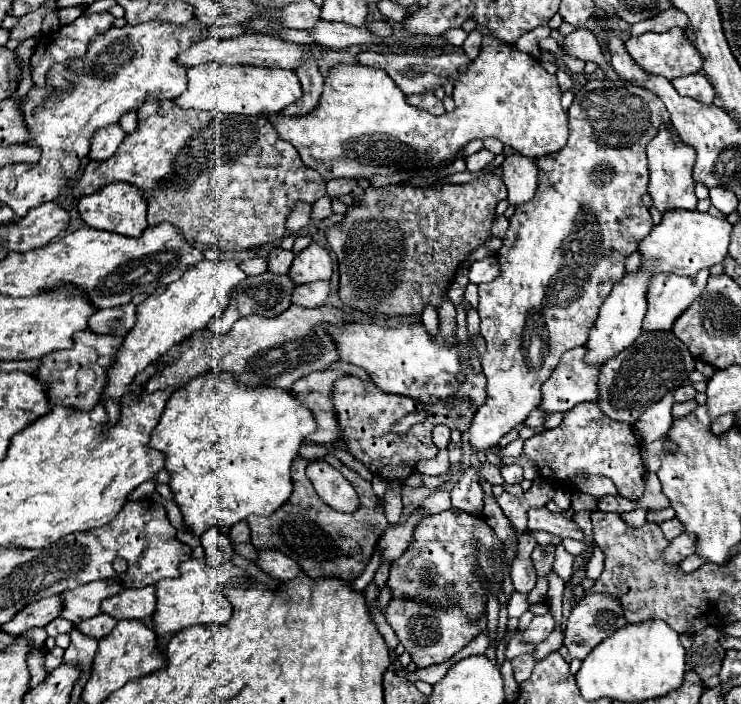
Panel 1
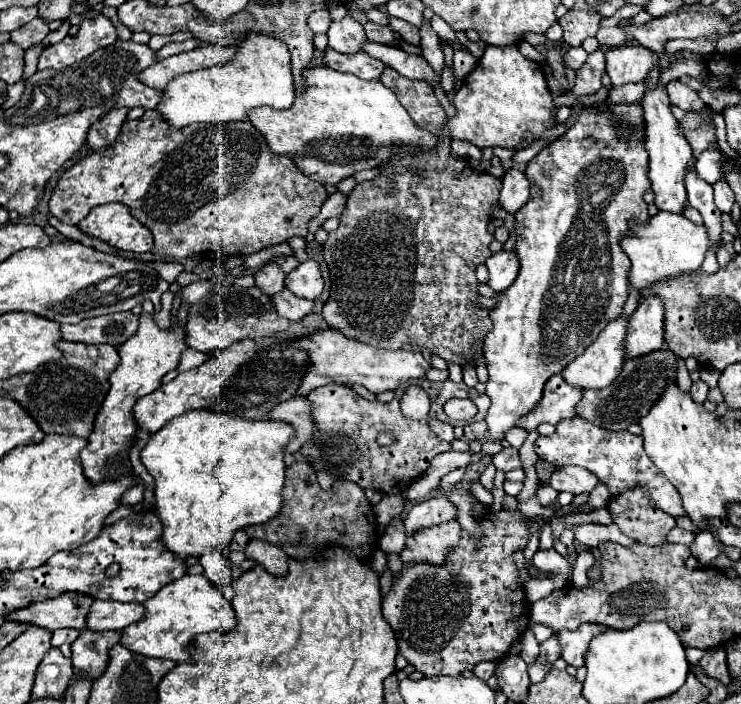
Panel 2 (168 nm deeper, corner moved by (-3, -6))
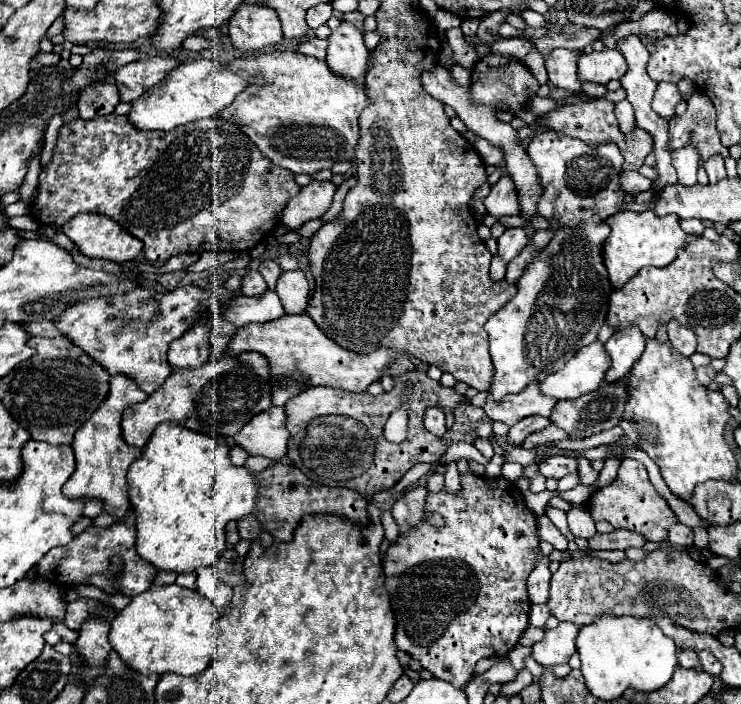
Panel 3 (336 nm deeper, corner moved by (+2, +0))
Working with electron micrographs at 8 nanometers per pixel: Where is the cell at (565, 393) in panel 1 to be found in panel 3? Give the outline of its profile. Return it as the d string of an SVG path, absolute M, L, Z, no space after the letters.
M532 382L532 384L528 384L528 388L524 388L524 392L504 396L504 400L500 400L500 404L496 404L492 400L492 396L488 394L482 410L486 412L486 416L490 420L504 422L506 426L514 426L518 420L532 416L532 414L550 416L554 404L556 404L556 400L544 396L540 392L540 386L536 382Z

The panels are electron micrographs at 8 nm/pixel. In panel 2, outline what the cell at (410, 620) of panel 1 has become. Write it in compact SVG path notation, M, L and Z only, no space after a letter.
M499 510L499 514L493 514L493 516L485 516L483 520L479 520L481 526L483 526L483 548L475 548L473 540L469 538L469 534L463 530L461 532L461 544L451 552L451 556L447 558L447 562L443 566L405 566L401 570L401 574L393 580L393 586L391 586L391 592L383 598L383 616L385 620L391 624L395 636L397 636L397 644L399 644L399 652L407 658L407 662L411 666L415 666L415 670L419 670L425 678L433 678L433 676L461 676L463 670L473 670L475 664L483 662L483 660L501 660L505 658L505 654L509 652L511 644L517 642L525 628L527 628L527 622L529 622L529 602L525 598L525 592L519 584L519 572L517 572L517 566L513 562L513 552L517 548L525 548L527 540L529 540L529 530L521 518L519 512L507 512L507 510Z

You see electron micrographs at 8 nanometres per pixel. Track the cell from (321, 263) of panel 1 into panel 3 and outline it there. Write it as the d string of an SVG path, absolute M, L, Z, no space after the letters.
M302 270L284 272L278 278L276 294L280 296L280 302L286 314L302 314L308 306L308 292L310 292L310 286Z

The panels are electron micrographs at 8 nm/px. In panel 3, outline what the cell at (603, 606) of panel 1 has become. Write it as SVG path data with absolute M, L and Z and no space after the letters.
M560 622L558 628L546 630L544 638L532 646L532 658L544 668L552 668L556 664L566 664L570 656L576 652L574 642L580 626L572 622Z

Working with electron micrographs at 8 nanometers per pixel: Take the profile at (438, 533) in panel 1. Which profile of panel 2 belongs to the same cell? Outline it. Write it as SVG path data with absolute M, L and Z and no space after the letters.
M457 520L443 522L427 530L419 530L407 540L399 556L405 566L409 564L441 566L447 562L447 556L451 554L453 546L457 546L459 534L461 534L461 526Z

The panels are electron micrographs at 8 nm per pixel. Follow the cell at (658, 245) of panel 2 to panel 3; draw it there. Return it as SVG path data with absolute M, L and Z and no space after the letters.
M652 210L646 212L616 212L606 224L612 228L608 240L604 240L604 266L614 288L622 288L642 266L668 266L678 248L686 240L686 232L680 228L678 216L656 216Z

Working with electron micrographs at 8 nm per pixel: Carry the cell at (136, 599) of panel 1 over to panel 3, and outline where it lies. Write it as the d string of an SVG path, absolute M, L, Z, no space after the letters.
M76 598L68 604L66 608L66 618L64 624L72 630L80 630L82 622L90 616L90 610L94 610L98 606L98 600L84 600L84 598Z

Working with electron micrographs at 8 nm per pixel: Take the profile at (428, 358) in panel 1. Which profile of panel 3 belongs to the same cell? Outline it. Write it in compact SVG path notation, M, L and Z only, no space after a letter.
M308 314L282 316L262 324L246 324L230 338L226 356L240 356L242 352L258 352L268 360L272 372L272 404L284 406L286 400L312 386L330 386L348 392L364 392L372 382L380 380L382 370L398 354L390 348L378 348L372 354L354 354L334 344Z

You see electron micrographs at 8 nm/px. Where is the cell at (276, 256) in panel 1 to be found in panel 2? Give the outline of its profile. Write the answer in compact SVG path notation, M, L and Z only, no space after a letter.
M277 262L265 264L259 272L255 272L255 284L269 296L281 292L285 288L285 276L281 274L281 266L277 266Z

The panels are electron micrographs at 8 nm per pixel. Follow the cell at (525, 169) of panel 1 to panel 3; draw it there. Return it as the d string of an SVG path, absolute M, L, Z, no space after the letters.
M502 176L490 190L490 194L484 198L486 212L494 218L512 216L518 212L518 196L516 188L510 176Z

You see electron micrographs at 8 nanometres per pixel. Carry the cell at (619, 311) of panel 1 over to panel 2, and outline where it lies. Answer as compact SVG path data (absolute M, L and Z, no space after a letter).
M621 314L613 322L607 322L607 326L593 340L593 344L589 344L585 348L585 352L563 370L565 382L571 386L579 386L583 390L609 386L617 378L617 374L621 372L621 366L625 362L625 334L627 334L627 330L629 330L629 316L625 316L625 314Z

